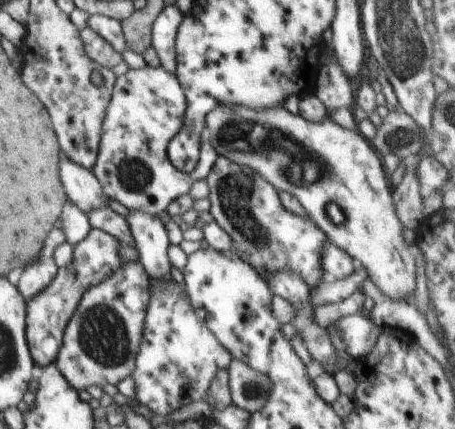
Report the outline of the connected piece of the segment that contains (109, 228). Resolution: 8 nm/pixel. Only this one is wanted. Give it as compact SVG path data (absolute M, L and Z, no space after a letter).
M101 207L101 209L93 209L88 217L91 227L112 235L119 243L136 247L135 239L131 235L131 229L127 225L127 219L112 208Z

